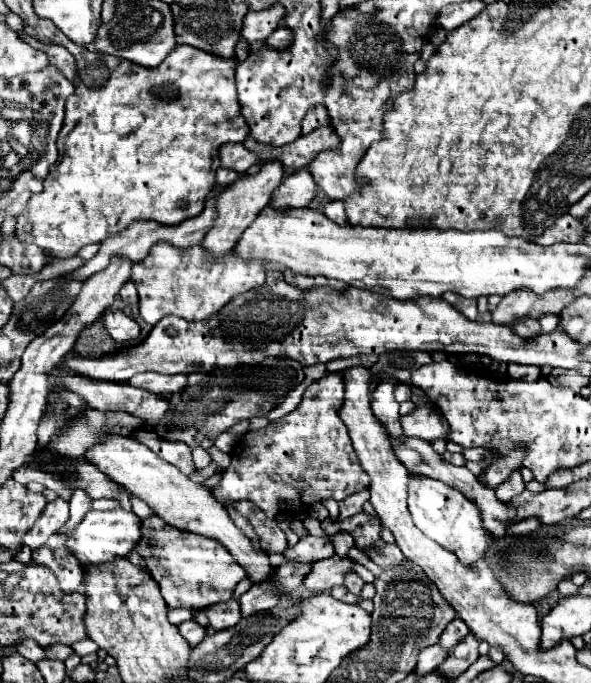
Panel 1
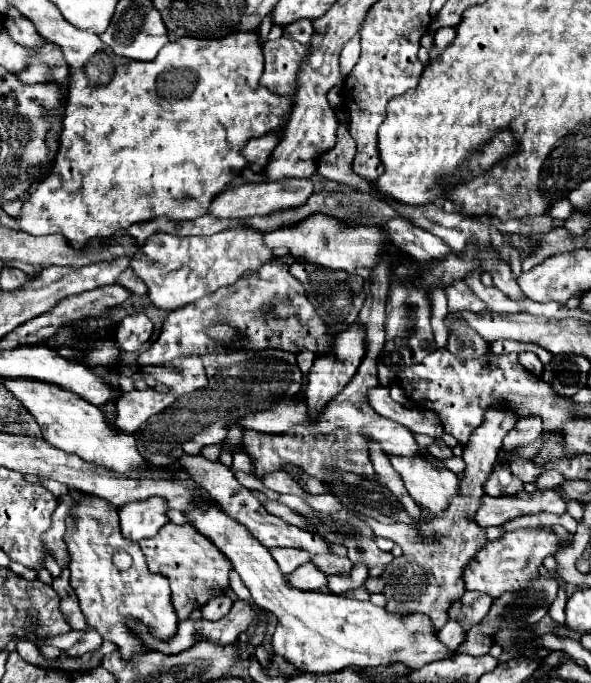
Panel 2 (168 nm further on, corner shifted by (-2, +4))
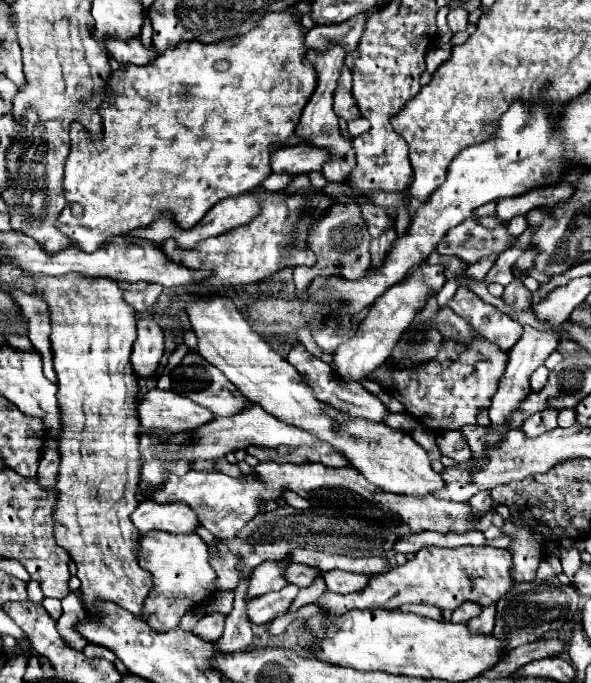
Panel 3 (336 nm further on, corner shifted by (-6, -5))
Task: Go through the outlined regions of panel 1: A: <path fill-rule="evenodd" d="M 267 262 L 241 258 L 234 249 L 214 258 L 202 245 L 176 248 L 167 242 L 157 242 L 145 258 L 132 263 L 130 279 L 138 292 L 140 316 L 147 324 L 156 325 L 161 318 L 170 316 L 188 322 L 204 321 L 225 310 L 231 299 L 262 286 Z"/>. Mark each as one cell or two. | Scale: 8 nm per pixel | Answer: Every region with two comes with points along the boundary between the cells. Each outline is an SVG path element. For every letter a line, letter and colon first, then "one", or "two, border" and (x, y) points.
A: one

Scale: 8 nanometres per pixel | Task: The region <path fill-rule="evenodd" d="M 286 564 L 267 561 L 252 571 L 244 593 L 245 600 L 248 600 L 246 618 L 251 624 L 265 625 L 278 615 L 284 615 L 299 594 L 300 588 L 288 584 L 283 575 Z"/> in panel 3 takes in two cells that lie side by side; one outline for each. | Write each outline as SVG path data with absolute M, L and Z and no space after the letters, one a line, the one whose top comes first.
M267 561L259 564L256 569L252 571L250 576L250 583L247 586L247 589L244 593L245 600L255 599L255 597L261 597L270 592L279 591L288 585L286 576L283 575L283 572L286 570L286 562L272 562Z
M288 584L279 591L248 600L246 618L255 625L270 623L278 615L288 612L299 591L300 588L297 585Z

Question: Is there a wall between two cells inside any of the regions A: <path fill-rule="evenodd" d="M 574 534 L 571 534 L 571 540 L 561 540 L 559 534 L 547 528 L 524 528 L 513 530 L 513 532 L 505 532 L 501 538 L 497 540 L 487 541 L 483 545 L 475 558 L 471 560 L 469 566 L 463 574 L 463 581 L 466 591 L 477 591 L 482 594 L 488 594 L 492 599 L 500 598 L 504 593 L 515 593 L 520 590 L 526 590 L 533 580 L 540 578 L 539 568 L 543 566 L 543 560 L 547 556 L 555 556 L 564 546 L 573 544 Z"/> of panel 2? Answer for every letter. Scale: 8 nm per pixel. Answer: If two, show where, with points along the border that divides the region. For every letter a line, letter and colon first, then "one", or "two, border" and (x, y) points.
A: one

